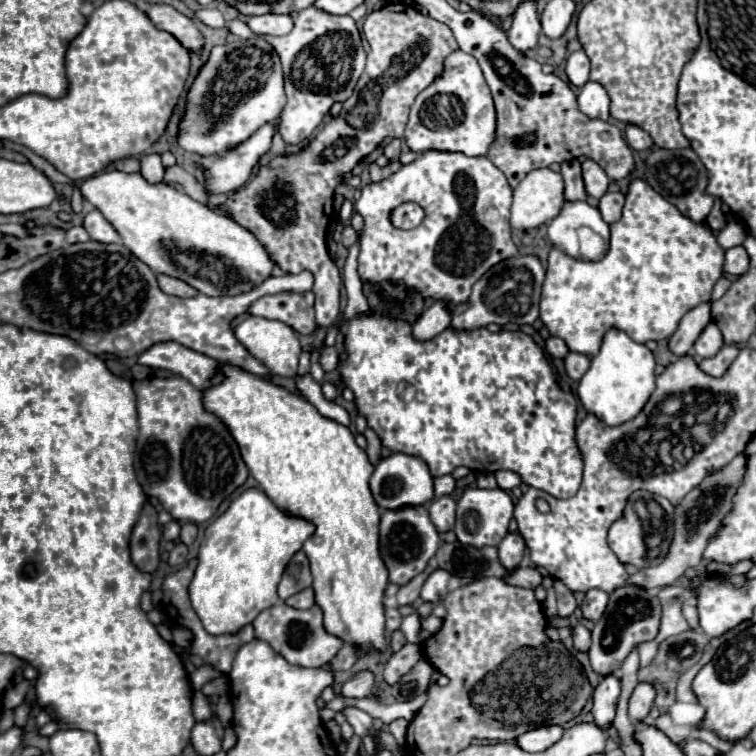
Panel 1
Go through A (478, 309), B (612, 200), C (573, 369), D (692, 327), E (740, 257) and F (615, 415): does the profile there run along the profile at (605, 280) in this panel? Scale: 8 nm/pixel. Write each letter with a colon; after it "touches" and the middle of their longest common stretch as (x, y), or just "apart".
A: touches (540, 292)
B: touches (621, 211)
C: touches (580, 352)
D: touches (685, 313)
E: touches (723, 262)
F: touches (619, 330)

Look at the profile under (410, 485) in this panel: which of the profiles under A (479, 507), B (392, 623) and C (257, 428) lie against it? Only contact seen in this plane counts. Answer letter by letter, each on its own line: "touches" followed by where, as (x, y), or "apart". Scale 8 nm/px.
A: apart
B: apart
C: touches (371, 491)

